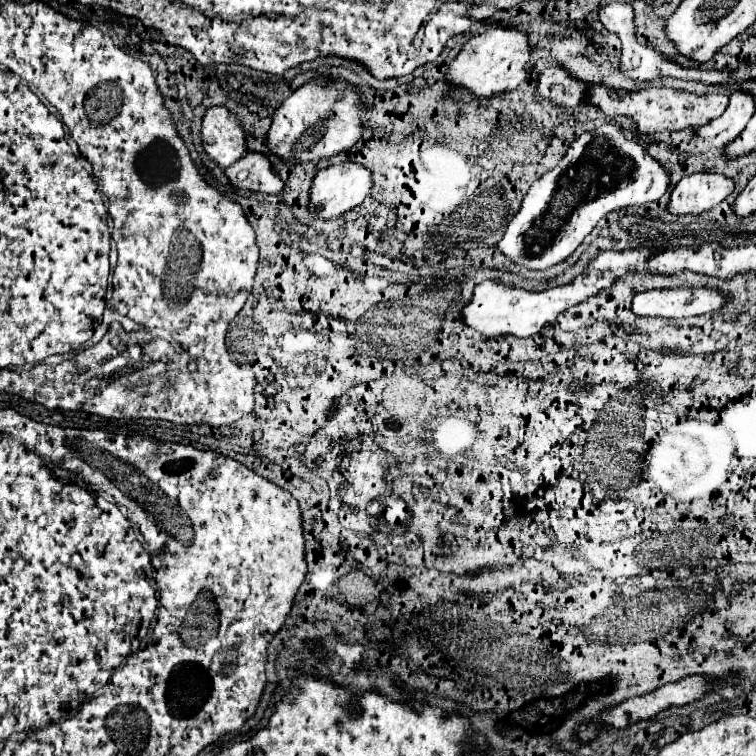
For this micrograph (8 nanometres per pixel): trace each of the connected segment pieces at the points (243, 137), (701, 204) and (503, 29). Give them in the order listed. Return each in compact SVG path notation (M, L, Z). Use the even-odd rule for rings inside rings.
M227 107L207 109L201 139L205 153L221 167L229 167L247 155L247 133L237 115Z
M691 173L675 185L669 211L673 215L709 211L733 193L733 183L735 181L723 173Z
M493 23L485 33L471 37L463 45L461 53L449 65L447 81L451 85L469 89L477 97L491 97L491 95L507 93L527 79L531 51L533 51L533 47L529 45L529 35L525 31L521 31L517 27Z

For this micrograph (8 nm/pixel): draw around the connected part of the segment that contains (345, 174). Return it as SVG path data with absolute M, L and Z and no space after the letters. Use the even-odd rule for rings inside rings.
M339 163L339 165L331 165L327 169L321 169L313 181L313 187L309 191L311 195L311 209L315 209L315 213L323 219L331 219L337 217L357 205L363 203L363 199L371 193L373 189L373 171L369 171L365 165L361 163Z

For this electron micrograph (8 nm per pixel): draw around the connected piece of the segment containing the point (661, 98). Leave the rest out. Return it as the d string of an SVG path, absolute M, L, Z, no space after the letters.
M593 85L589 89L589 101L599 105L601 111L607 117L617 117L617 115L629 115L637 121L639 133L661 133L661 131L673 131L673 129L685 129L685 127L703 127L711 119L719 117L727 105L729 97L721 93L711 93L711 95L697 95L681 89L671 89L671 87L649 87L643 91L613 91L607 85Z

